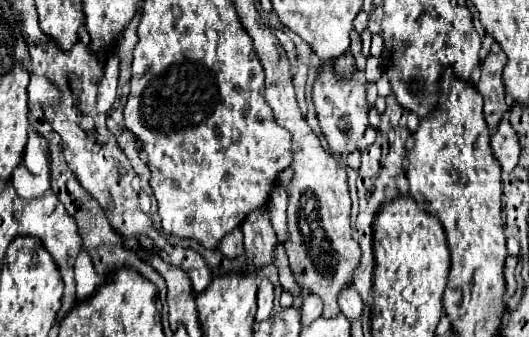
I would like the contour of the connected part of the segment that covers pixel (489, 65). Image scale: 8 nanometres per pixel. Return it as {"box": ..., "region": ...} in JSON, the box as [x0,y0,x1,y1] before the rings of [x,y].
{"box":[476,51,508,131],"region":[[[502,51],[490,53],[482,63],[482,77],[476,85],[476,89],[484,97],[484,117],[486,117],[490,131],[494,131],[498,127],[504,113],[508,111],[508,105],[504,101],[506,89],[502,83],[504,65],[506,65],[506,55]]]}

